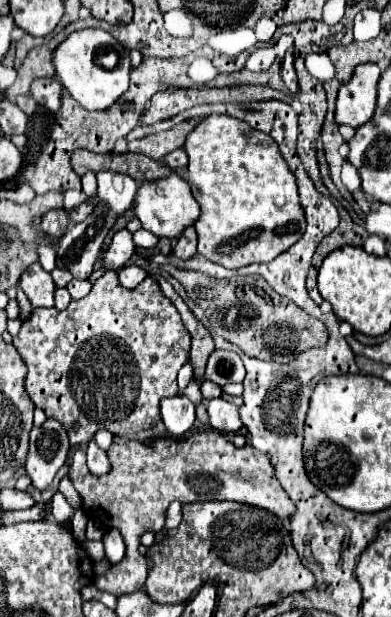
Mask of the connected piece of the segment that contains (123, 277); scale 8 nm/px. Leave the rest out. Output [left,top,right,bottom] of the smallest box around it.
[118,266,148,288]

